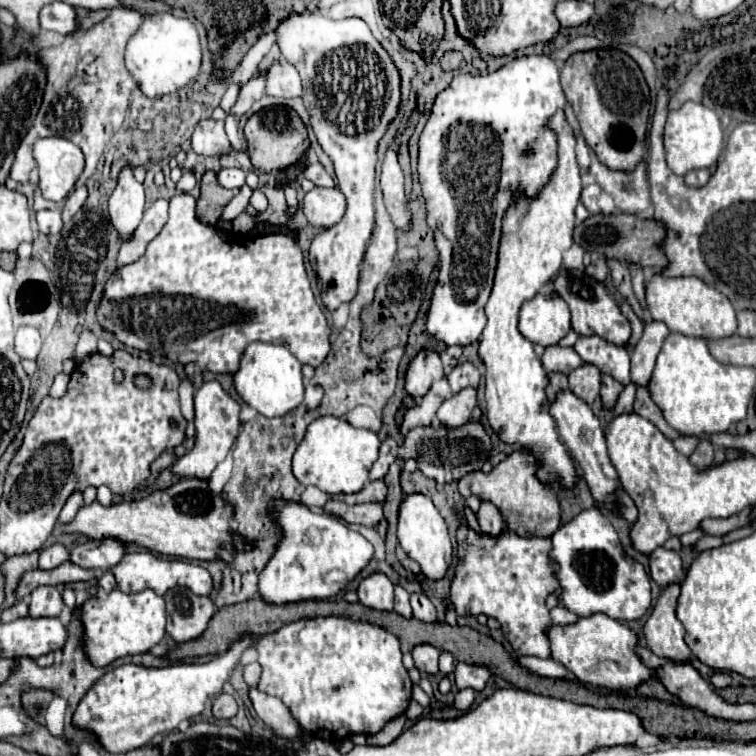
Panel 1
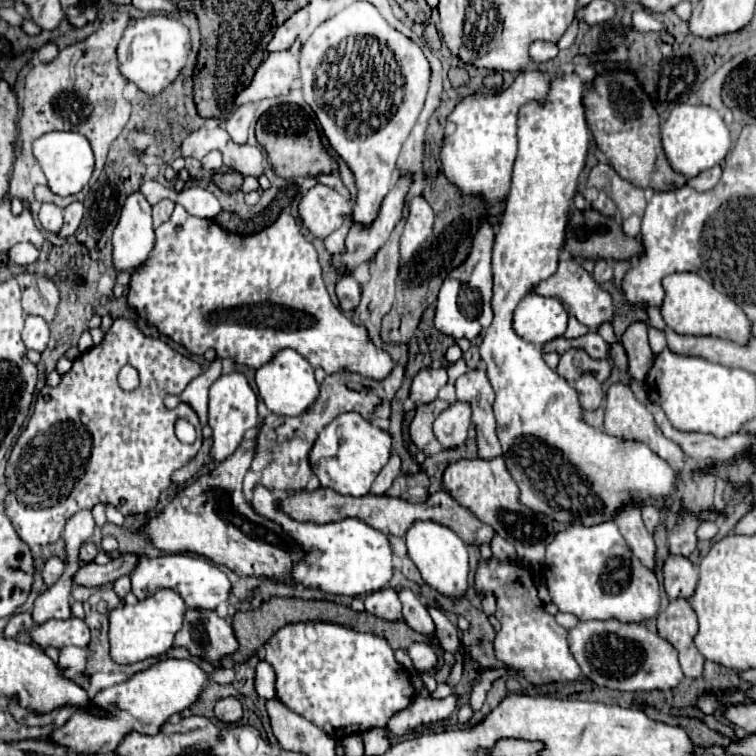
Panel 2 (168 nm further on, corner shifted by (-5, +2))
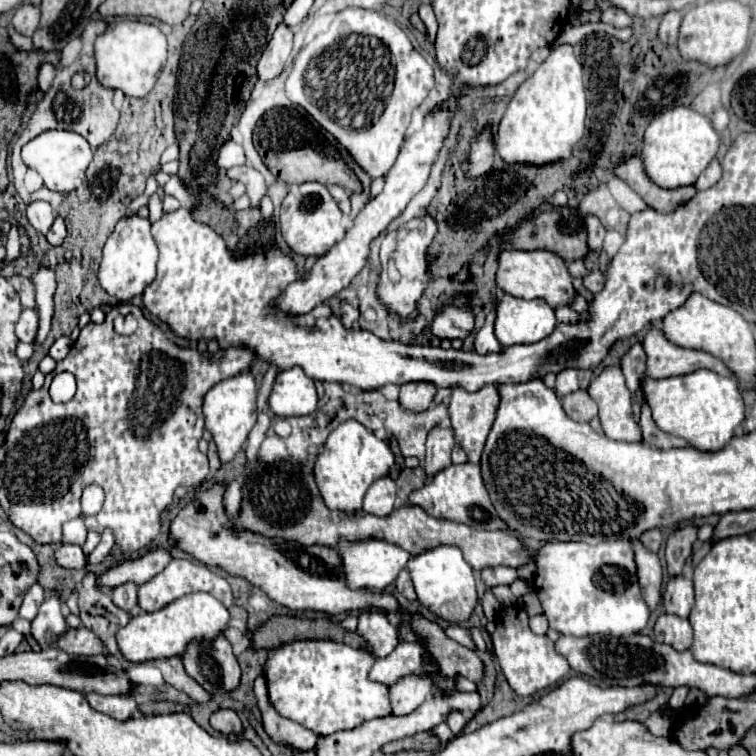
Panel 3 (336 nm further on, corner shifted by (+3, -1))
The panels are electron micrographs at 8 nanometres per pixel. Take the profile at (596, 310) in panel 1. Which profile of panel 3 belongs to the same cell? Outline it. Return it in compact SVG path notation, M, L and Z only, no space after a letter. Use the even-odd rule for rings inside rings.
M504 250L500 254L496 284L510 296L528 298L528 300L544 298L552 308L568 306L576 294L566 262L560 256L556 256L552 252L544 252L544 250L536 250L536 252L522 252L522 250L508 252L508 250Z

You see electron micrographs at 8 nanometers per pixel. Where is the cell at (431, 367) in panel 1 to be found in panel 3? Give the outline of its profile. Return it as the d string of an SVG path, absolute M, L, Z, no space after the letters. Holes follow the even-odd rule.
M408 382L400 386L400 404L406 410L422 412L428 410L436 394L436 386L432 382Z

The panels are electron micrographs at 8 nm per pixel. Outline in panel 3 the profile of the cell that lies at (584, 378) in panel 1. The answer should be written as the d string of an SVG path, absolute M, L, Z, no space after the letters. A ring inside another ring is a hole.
M576 390L566 394L562 398L562 404L566 414L578 422L590 422L598 414L598 406L586 390Z

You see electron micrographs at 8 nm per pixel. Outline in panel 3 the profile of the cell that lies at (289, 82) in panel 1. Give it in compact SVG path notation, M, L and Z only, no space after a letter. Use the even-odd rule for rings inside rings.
M280 24L276 28L272 40L268 42L262 58L258 60L258 66L256 66L258 78L262 82L268 82L268 80L280 76L290 52L292 52L292 30L284 24Z

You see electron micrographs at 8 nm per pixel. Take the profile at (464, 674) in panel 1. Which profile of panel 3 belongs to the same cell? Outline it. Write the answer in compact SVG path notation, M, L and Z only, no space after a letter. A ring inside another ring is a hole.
M452 712L452 714L448 716L446 724L450 726L450 730L452 730L454 734L458 734L458 732L468 724L468 718L466 718L466 714L462 714L462 712Z

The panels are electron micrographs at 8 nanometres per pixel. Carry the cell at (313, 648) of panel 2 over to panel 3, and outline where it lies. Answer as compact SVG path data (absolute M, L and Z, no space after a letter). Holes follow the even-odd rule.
M296 640L286 642L268 652L268 660L264 664L264 676L268 680L268 694L280 716L302 724L318 736L328 736L338 730L352 730L366 720L388 716L392 712L388 686L380 682L372 682L368 678L376 658L370 650L352 648L348 644L340 644L334 640Z

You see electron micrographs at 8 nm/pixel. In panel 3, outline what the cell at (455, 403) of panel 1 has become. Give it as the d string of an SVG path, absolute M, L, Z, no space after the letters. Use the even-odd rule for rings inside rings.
M440 424L436 426L436 430L430 430L426 440L426 474L434 476L450 464L450 452L454 448L454 442L454 430L450 426Z

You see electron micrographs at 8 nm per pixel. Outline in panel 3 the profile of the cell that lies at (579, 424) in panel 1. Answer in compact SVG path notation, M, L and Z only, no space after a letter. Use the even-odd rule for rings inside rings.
M630 540L630 544L632 544L632 552L636 558L636 566L638 566L638 580L640 580L642 596L652 610L652 608L656 608L656 604L660 600L662 566L660 566L658 556L652 554L652 550L648 550L640 540Z

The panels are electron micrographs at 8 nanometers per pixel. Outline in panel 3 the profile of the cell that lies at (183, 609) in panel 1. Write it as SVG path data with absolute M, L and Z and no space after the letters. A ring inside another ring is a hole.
M224 634L216 642L188 642L182 662L188 676L210 694L228 692L240 682L240 666Z

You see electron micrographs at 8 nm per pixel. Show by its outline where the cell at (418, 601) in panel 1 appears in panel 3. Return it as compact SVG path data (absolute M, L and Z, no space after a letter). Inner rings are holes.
M448 626L444 632L448 634L448 638L460 642L462 646L466 646L466 648L474 648L474 642L472 642L472 638L468 636L468 632L466 632L464 626Z

